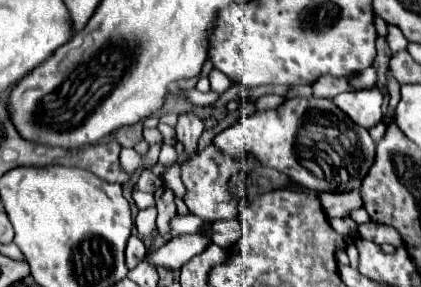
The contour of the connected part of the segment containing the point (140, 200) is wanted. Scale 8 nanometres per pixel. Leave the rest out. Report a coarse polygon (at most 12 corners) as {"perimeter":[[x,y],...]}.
{"perimeter":[[134,190],[132,198],[138,210],[156,206],[154,194]]}

